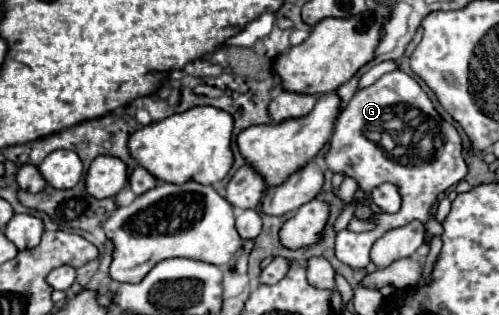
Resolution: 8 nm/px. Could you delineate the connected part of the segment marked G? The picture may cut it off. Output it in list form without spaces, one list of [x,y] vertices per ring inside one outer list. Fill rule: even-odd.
[[[398,68],[354,94],[338,116],[336,130],[330,138],[330,152],[326,154],[324,162],[332,172],[356,178],[358,186],[366,192],[384,182],[394,182],[402,196],[400,212],[376,214],[374,230],[350,232],[346,228],[338,232],[336,258],[350,268],[366,268],[372,262],[372,244],[388,230],[406,226],[412,220],[426,224],[430,220],[430,206],[434,200],[446,190],[454,188],[468,174],[458,130],[440,118],[420,84]]]

